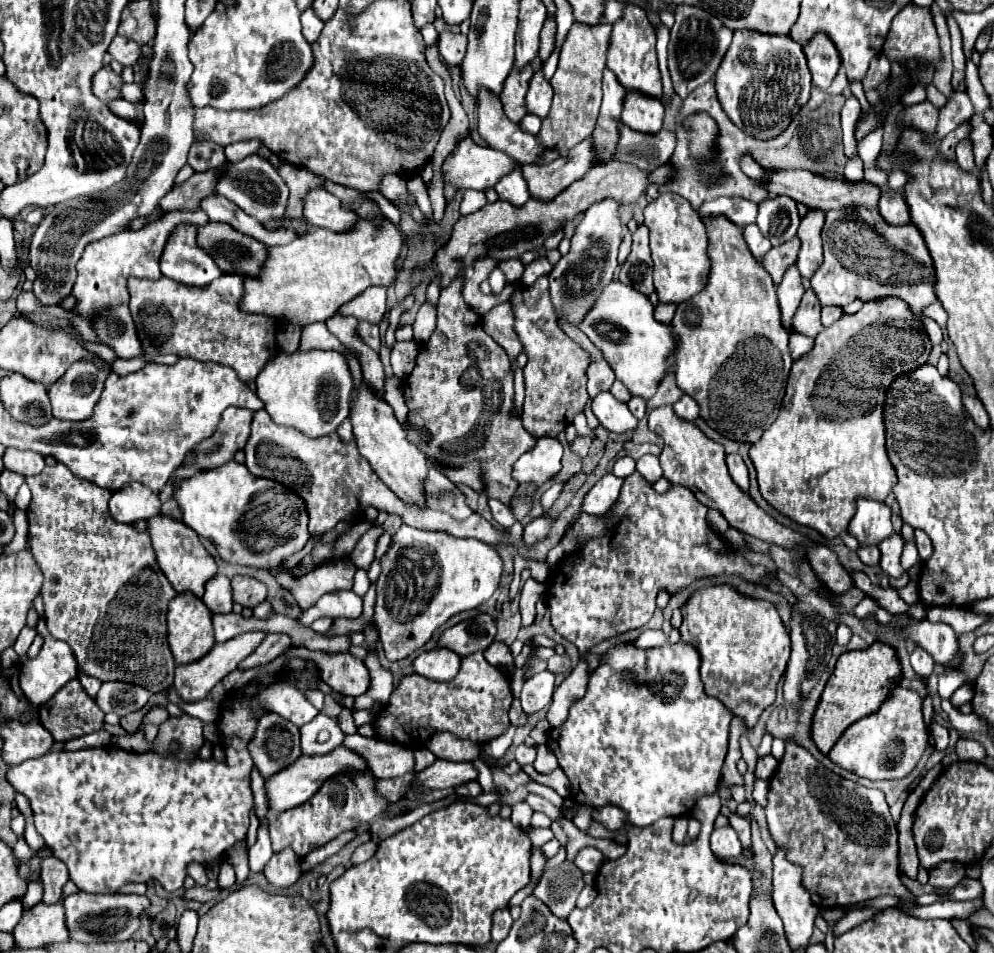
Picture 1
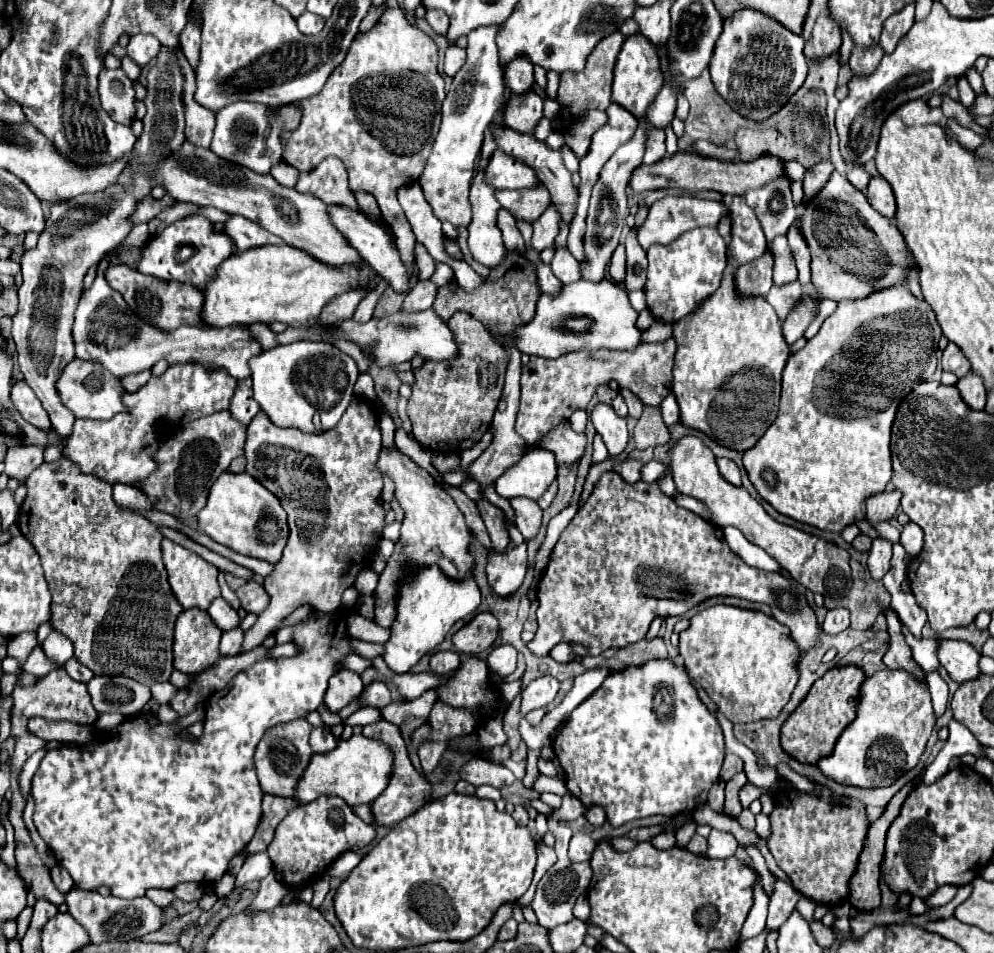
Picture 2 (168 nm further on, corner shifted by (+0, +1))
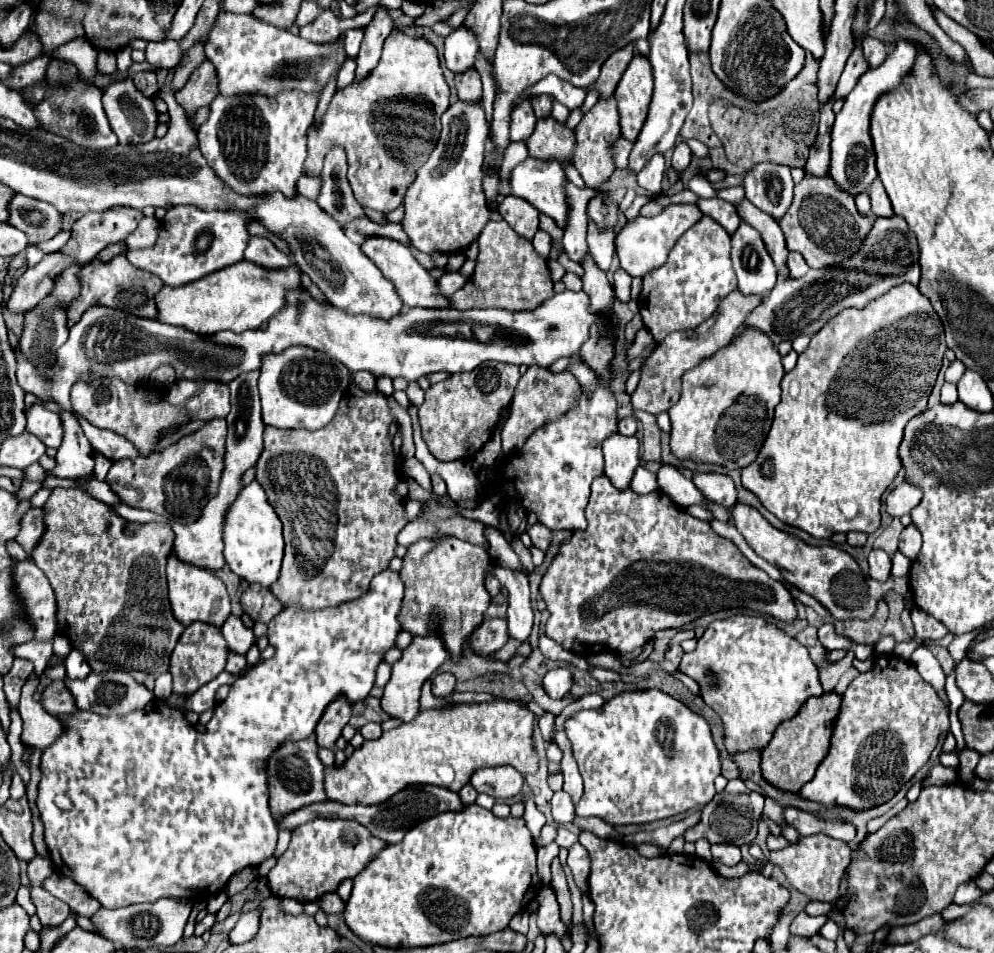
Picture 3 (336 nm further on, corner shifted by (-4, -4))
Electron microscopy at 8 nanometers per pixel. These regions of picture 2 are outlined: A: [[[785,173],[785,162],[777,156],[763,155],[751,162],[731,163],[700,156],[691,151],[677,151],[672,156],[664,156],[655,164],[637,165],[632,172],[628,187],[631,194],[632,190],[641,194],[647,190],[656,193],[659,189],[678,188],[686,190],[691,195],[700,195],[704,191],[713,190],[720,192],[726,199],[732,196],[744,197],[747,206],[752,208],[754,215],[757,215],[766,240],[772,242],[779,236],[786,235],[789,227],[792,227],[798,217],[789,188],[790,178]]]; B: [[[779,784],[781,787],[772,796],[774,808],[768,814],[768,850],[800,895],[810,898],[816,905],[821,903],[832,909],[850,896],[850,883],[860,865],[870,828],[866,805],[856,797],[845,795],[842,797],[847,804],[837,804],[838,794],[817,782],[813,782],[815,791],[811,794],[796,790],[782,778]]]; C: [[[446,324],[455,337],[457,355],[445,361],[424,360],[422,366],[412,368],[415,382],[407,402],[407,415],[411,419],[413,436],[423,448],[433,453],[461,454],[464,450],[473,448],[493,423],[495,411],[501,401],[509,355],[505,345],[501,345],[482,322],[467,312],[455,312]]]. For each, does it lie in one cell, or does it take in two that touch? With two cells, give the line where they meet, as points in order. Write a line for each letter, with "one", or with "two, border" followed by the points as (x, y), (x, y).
A: two, border (788, 182), (784, 178), (780, 178), (763, 187), (748, 190), (743, 194), (744, 196)
B: one
C: one

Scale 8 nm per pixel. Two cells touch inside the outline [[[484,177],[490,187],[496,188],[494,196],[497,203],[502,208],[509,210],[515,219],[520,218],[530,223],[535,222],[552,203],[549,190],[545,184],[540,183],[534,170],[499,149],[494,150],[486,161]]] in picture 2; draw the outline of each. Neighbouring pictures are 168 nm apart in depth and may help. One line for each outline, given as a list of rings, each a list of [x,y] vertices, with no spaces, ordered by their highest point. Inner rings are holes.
[[[499,149],[494,150],[486,161],[484,177],[490,187],[499,190],[529,188],[540,183],[532,168]]]
[[[545,184],[518,189],[496,189],[494,196],[502,208],[511,212],[515,219],[535,222],[551,205],[551,194]]]

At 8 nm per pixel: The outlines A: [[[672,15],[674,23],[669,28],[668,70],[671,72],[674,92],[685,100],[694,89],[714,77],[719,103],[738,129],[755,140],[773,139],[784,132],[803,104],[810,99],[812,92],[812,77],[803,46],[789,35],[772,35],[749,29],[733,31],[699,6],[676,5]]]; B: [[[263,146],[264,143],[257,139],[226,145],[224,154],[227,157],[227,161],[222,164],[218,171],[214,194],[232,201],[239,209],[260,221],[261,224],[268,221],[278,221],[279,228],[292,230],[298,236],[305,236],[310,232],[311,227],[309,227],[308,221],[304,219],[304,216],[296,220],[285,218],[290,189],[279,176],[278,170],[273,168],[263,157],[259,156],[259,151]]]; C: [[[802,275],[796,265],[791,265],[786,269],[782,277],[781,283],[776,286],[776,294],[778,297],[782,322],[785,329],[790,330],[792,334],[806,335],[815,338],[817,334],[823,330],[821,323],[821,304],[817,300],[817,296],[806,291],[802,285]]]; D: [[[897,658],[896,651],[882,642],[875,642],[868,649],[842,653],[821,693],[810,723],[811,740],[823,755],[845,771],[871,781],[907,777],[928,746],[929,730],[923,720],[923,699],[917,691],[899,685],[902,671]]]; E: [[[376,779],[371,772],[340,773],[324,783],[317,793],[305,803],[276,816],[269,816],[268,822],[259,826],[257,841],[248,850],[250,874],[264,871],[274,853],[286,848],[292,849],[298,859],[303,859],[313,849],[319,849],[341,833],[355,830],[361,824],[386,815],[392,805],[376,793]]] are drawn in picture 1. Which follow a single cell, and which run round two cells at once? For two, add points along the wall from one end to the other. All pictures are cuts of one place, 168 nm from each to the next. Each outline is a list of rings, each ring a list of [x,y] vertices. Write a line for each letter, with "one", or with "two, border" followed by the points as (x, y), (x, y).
A: two, border (733, 31), (727, 50), (716, 68), (714, 77)
B: two, border (258, 155), (251, 154), (241, 160), (226, 162)
C: two, border (808, 292), (800, 298), (799, 304), (789, 322), (790, 329)
D: two, border (898, 683), (887, 694), (876, 711), (855, 720), (838, 737), (827, 755)
E: two, border (268, 822), (267, 832), (273, 854)

